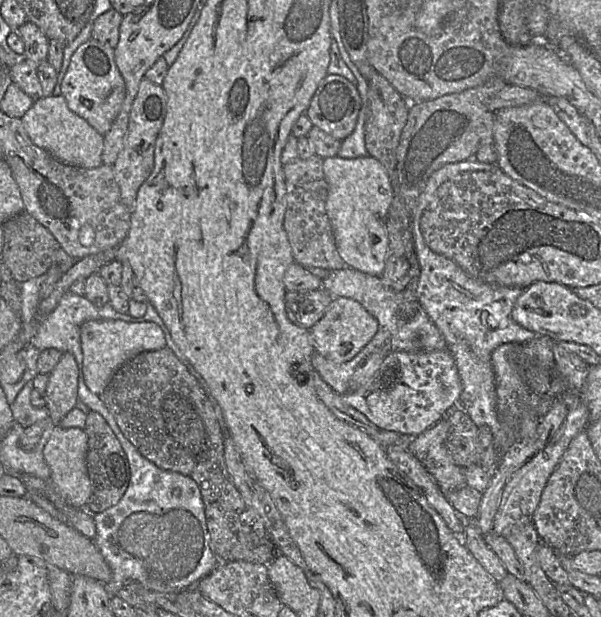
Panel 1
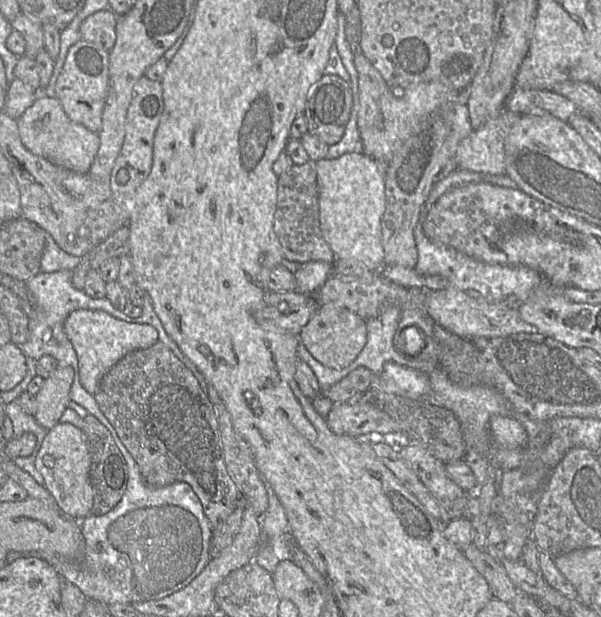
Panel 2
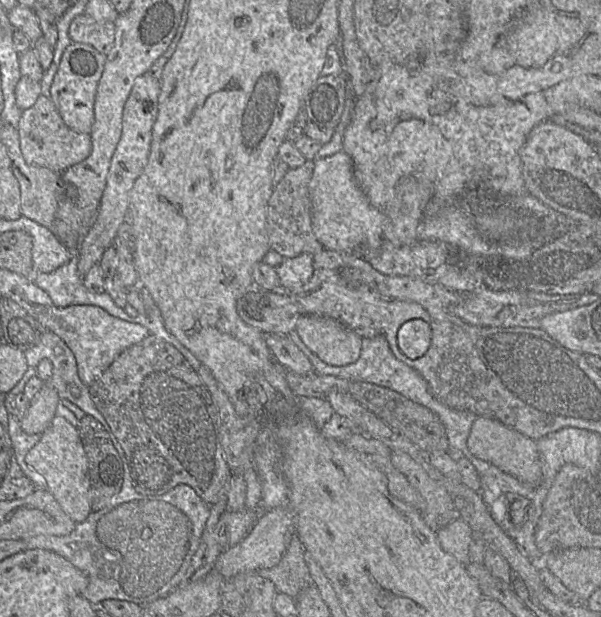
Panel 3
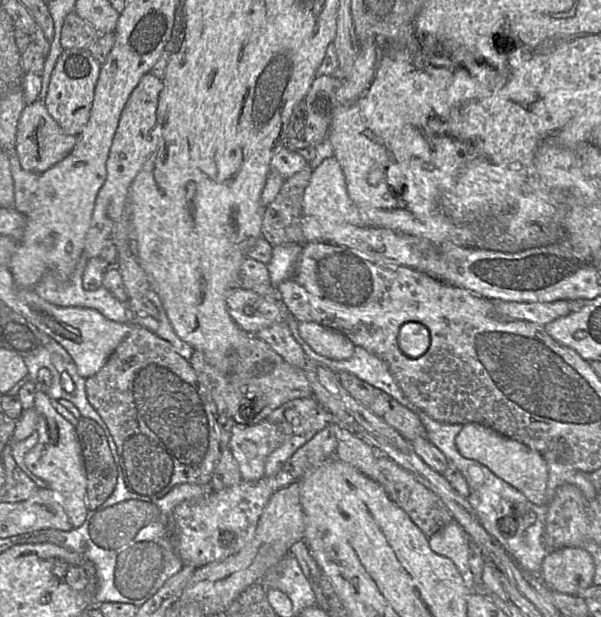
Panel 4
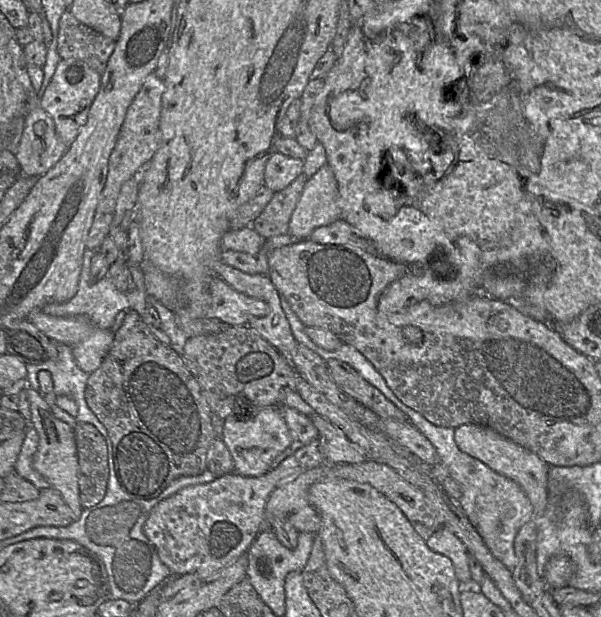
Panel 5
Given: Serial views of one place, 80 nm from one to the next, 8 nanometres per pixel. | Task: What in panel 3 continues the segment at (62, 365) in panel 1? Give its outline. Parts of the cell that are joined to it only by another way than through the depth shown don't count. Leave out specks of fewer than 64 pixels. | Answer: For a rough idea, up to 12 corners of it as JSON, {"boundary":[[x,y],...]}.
{"boundary":[[44,385],[20,420],[29,435],[51,424],[61,399]]}

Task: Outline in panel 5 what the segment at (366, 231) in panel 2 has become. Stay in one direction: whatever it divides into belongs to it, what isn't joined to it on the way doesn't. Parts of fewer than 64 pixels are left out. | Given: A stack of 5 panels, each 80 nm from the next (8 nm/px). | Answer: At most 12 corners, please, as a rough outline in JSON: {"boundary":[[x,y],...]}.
{"boundary":[[328,164],[307,179],[289,221],[302,240],[341,218]]}

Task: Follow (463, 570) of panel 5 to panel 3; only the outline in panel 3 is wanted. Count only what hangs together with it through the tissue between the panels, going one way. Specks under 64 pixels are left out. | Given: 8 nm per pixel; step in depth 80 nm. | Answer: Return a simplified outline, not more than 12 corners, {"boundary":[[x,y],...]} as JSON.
{"boundary":[[461,518],[436,531],[440,547],[464,567],[472,529]]}

